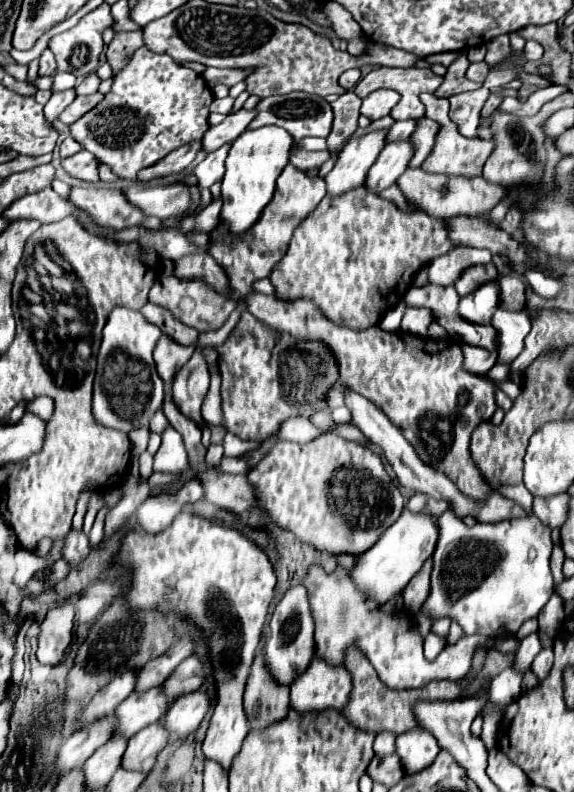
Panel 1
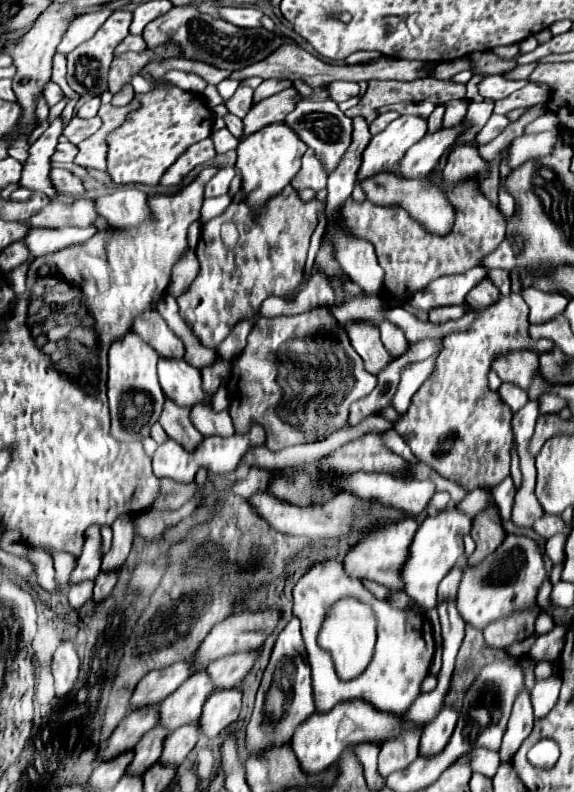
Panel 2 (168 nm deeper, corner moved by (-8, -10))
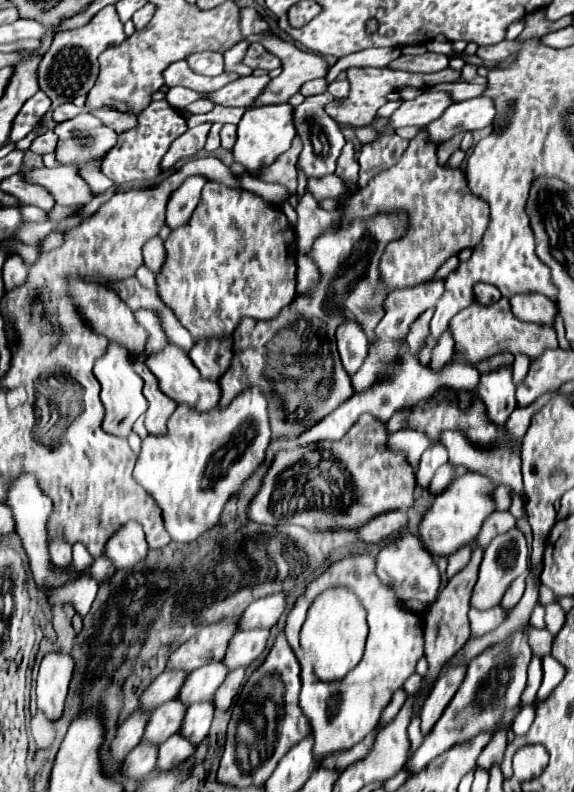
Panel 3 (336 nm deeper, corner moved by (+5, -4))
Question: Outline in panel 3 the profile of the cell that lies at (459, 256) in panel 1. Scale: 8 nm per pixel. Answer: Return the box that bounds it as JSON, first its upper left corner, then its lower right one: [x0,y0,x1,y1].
[351,281,443,393]

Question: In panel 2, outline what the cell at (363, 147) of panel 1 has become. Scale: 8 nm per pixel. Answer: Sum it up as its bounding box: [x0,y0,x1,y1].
[356,115,426,185]

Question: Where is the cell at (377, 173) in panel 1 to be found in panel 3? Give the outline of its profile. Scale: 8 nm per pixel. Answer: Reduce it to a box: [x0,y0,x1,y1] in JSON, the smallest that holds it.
[427,97,495,143]

